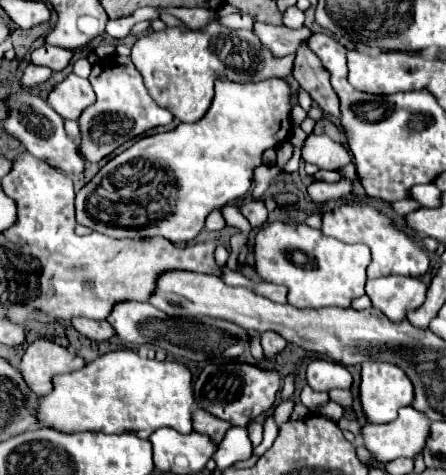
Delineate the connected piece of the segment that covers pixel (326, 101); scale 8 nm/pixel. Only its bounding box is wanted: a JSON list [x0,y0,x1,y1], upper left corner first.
[292,40,340,118]

